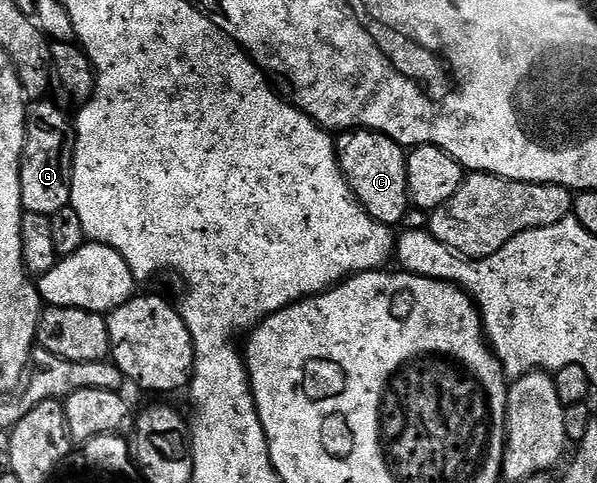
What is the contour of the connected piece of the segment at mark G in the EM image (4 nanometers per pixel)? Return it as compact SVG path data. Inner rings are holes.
M36 101L27 108L24 155L20 158L22 205L27 213L53 215L72 202L72 154L76 152L74 123L60 107Z

